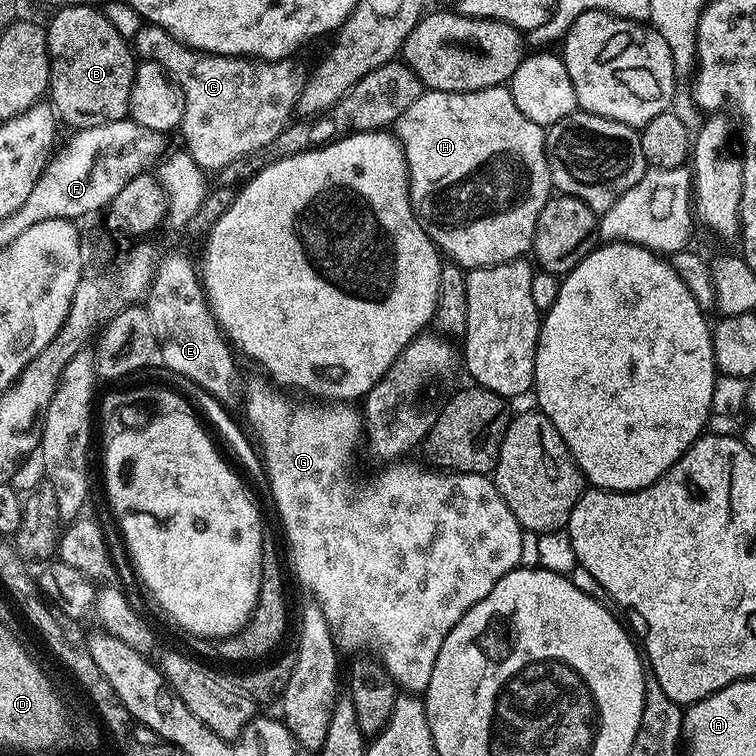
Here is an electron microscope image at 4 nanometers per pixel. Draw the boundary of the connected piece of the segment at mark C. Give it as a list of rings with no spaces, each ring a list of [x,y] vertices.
[[[147,22],[141,23],[134,41],[134,52],[141,61],[153,60],[154,62],[158,62],[158,66],[162,66],[165,72],[175,80],[176,85],[182,90],[182,94],[186,98],[186,114],[184,115],[184,123],[182,125],[182,133],[184,132],[183,147],[192,155],[194,162],[198,162],[198,166],[205,170],[225,168],[226,166],[230,166],[230,162],[234,162],[234,158],[242,158],[242,154],[250,154],[250,150],[258,150],[261,146],[266,146],[266,142],[270,142],[278,134],[282,134],[284,127],[293,119],[300,102],[302,75],[300,76],[299,70],[292,65],[293,61],[291,59],[273,61],[254,60],[247,56],[216,56],[212,52],[200,52],[197,48],[191,48],[182,42],[178,42],[178,38],[174,38],[170,33],[162,30],[156,24]]]

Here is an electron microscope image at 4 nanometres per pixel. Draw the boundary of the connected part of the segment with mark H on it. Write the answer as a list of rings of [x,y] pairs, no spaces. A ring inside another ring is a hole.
[[[507,87],[487,88],[477,92],[433,92],[426,90],[418,98],[418,102],[414,102],[414,106],[410,106],[410,110],[406,110],[406,114],[402,114],[396,119],[394,135],[404,150],[404,160],[408,164],[408,201],[412,204],[412,209],[422,226],[422,230],[426,230],[429,238],[436,243],[437,249],[451,263],[458,264],[465,270],[471,270],[486,266],[498,266],[502,262],[519,260],[531,253],[534,226],[538,222],[538,214],[542,214],[542,206],[546,206],[546,202],[554,192],[548,155],[544,145],[546,128],[545,125],[538,122],[530,122],[530,118],[526,118],[526,114],[522,114],[522,110],[518,110],[512,93]]]

